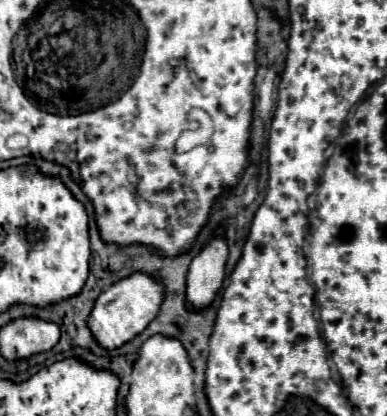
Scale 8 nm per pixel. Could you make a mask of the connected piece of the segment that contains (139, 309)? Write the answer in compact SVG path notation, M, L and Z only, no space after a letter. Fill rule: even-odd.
M136 272L136 276L128 276L128 280L118 280L110 288L106 288L90 314L90 330L94 332L100 346L112 350L134 336L138 336L158 314L160 300L164 300L164 288L152 280L152 276L144 276L144 272Z

